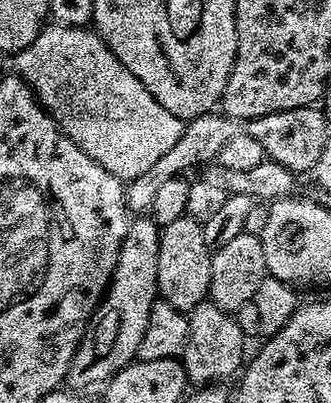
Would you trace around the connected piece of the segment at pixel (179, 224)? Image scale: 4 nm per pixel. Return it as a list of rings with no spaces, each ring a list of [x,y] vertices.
[[[187,215],[161,230],[158,242],[158,292],[161,300],[168,302],[184,314],[191,314],[196,307],[207,304],[212,287],[212,250],[201,221]]]

